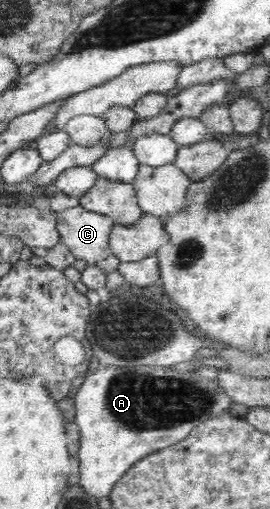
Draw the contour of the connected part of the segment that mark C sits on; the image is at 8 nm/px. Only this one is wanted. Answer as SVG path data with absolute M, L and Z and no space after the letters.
M75 206L65 210L57 211L57 230L60 234L60 241L65 243L73 256L85 260L88 264L96 264L111 256L112 250L108 243L111 228L116 224L107 215L89 212L83 206Z

